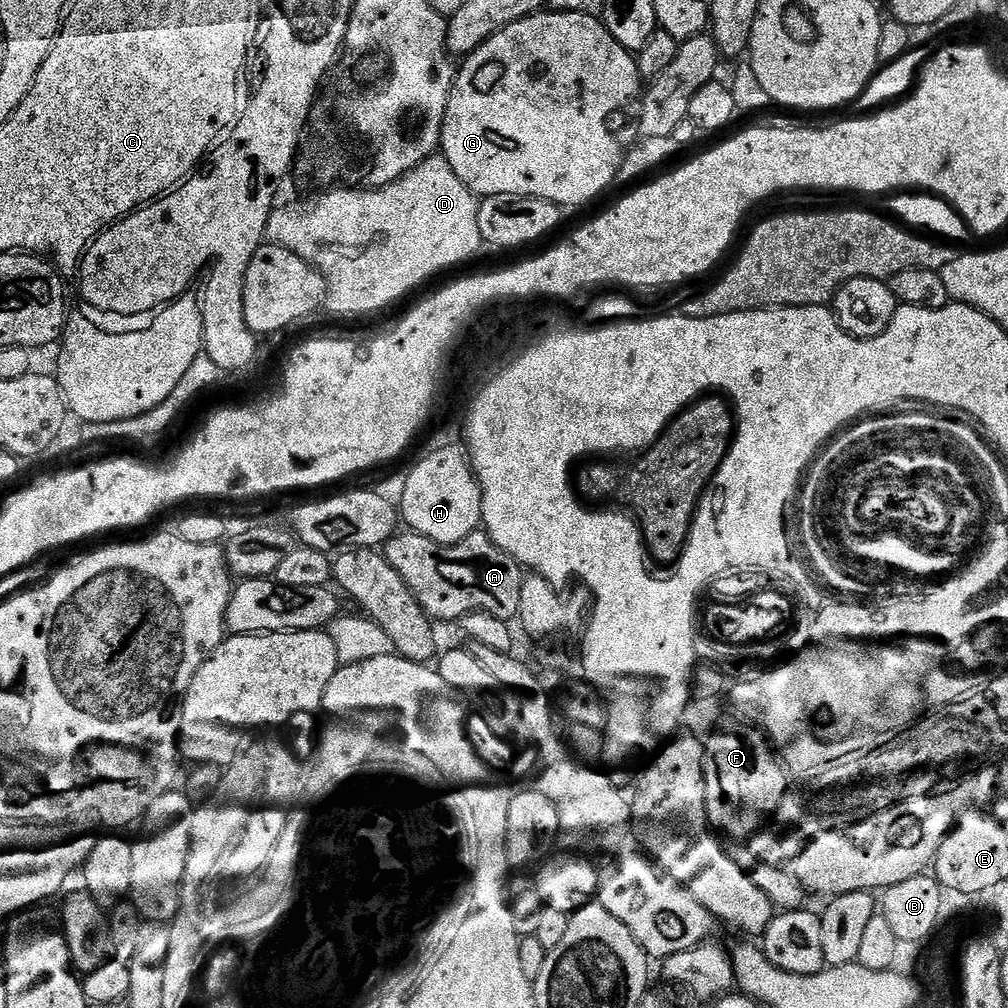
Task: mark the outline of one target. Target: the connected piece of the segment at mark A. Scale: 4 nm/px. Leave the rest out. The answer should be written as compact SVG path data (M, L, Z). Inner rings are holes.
M411 530L401 531L383 545L382 554L402 574L402 582L410 586L414 598L433 621L459 621L470 612L494 614L509 622L518 617L518 601L522 594L525 569L490 539L487 532L477 530L462 542L439 544Z

